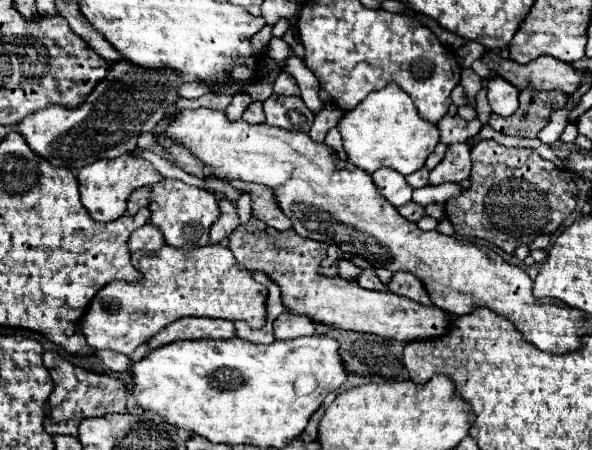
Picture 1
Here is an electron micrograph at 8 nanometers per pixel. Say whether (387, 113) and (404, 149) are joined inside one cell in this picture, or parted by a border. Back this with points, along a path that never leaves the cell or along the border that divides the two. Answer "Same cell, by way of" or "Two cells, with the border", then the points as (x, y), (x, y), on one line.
Same cell, by way of (399, 139)

